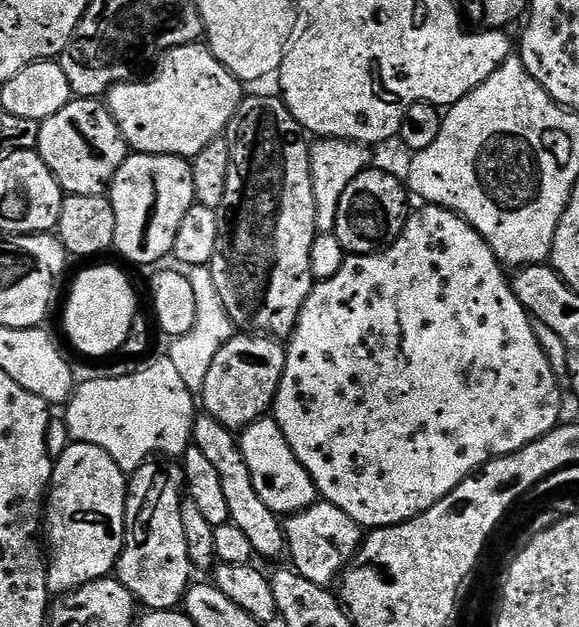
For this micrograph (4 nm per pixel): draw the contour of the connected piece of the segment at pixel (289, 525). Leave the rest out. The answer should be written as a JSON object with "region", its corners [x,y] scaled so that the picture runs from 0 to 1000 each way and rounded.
{"region":[[[560,797],[542,801],[515,820],[497,821],[489,837],[496,890],[506,895],[501,896],[504,907],[537,925],[537,931],[563,938],[573,936],[587,923],[627,863],[627,841],[606,829],[606,823],[592,817],[592,810],[579,810],[579,804]]]}

